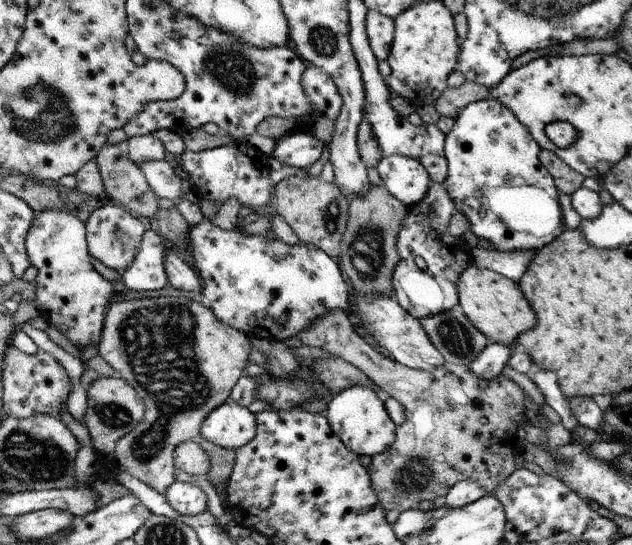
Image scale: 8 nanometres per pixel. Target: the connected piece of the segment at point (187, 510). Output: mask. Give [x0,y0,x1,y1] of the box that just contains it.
[165,482,207,517]

